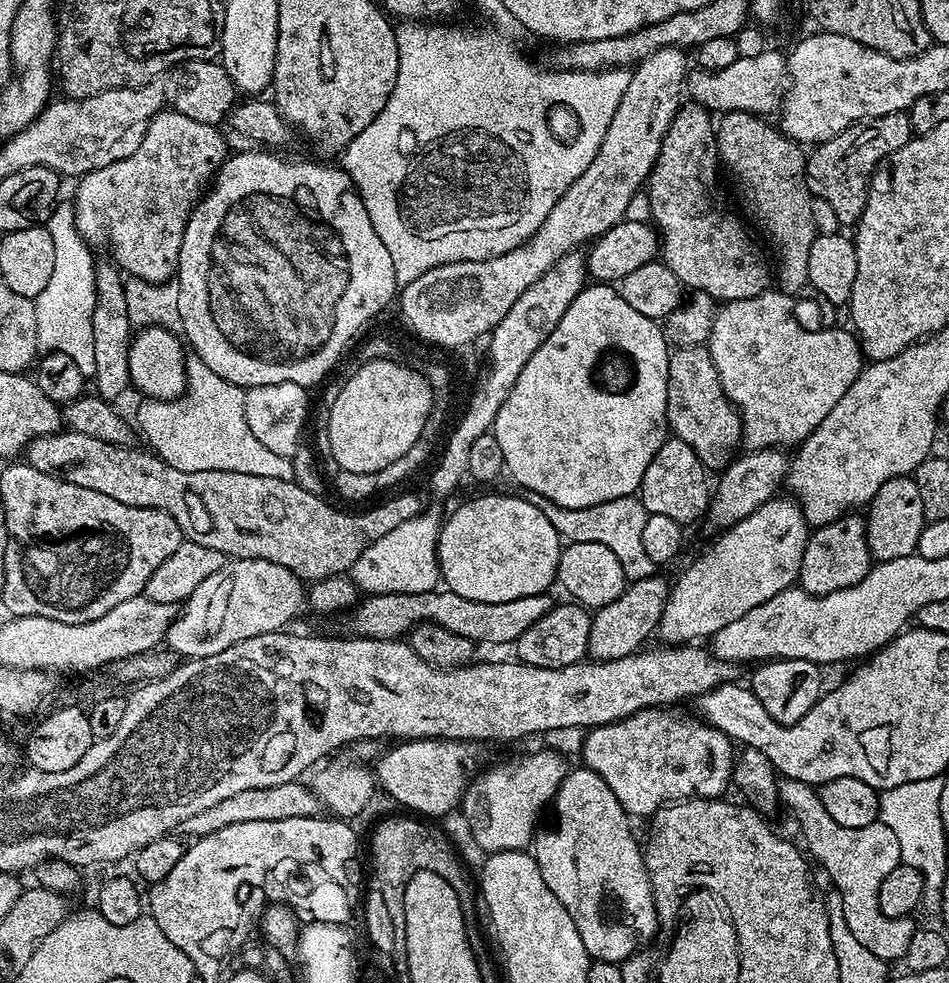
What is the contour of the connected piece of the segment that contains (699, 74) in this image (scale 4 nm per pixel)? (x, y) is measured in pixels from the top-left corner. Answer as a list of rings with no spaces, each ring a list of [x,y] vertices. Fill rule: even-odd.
[[[766,50],[762,54],[758,54],[758,58],[742,58],[739,56],[734,62],[730,62],[730,66],[726,66],[722,70],[706,70],[699,66],[693,67],[688,73],[686,81],[686,92],[689,97],[702,107],[708,109],[712,114],[723,114],[726,112],[750,112],[753,114],[769,114],[775,113],[782,103],[782,89],[786,84],[786,56],[782,51],[772,52]]]

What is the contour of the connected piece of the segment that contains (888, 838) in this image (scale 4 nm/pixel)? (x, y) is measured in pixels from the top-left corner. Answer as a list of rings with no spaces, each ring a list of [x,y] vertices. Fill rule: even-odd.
[[[786,778],[779,779],[777,784],[781,803],[784,806],[787,805],[795,818],[798,819],[802,836],[807,846],[805,846],[807,853],[810,856],[812,854],[815,860],[826,870],[832,880],[831,885],[842,896],[846,926],[849,927],[850,933],[854,934],[854,938],[878,958],[887,962],[894,962],[894,960],[903,961],[910,947],[914,924],[911,924],[912,920],[908,918],[895,920],[894,918],[886,917],[878,906],[878,891],[881,890],[882,880],[900,864],[901,850],[899,849],[898,838],[895,837],[894,830],[879,820],[862,828],[844,828],[830,817],[817,789],[813,785]]]

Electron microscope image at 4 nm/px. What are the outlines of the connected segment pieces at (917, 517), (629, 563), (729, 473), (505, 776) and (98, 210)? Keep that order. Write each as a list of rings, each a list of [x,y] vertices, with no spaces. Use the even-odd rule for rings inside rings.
[[[899,476],[890,478],[890,482],[882,482],[882,490],[878,490],[871,504],[867,505],[864,521],[866,542],[873,561],[883,562],[913,555],[918,546],[918,534],[922,534],[925,523],[922,494],[912,476]]]
[[[533,492],[527,493],[526,498],[531,504],[538,506],[538,510],[546,514],[546,518],[550,518],[550,526],[554,526],[561,541],[568,544],[598,542],[606,546],[606,550],[613,552],[614,558],[618,558],[618,563],[622,565],[625,581],[644,580],[647,576],[657,575],[658,565],[646,554],[646,549],[642,546],[642,529],[646,527],[649,513],[639,495],[614,498],[610,502],[598,502],[598,506],[586,506],[578,510],[563,508]]]
[[[779,447],[748,450],[737,455],[727,468],[719,473],[720,485],[715,485],[711,493],[706,520],[716,527],[716,530],[733,528],[742,518],[750,518],[754,510],[758,510],[766,501],[773,499],[776,492],[785,483],[788,474],[789,457],[783,456]]]
[[[547,746],[541,752],[520,756],[509,764],[496,764],[465,787],[462,809],[472,831],[472,840],[484,854],[519,852],[533,843],[540,811],[544,804],[551,805],[555,801],[556,791],[570,771],[567,762],[563,755]]]
[[[175,110],[157,113],[149,122],[145,137],[134,154],[79,177],[74,207],[76,228],[80,235],[92,246],[108,239],[108,248],[112,251],[111,263],[121,273],[151,284],[171,281],[178,272],[186,222],[204,195],[206,185],[219,172],[230,152],[220,131],[217,125],[194,122],[194,118],[186,118],[186,114],[178,114]]]

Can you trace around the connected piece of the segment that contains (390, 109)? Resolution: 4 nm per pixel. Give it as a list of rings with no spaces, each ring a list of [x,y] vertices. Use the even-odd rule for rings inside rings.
[[[404,22],[396,28],[396,41],[398,42],[398,78],[394,82],[394,90],[390,94],[390,98],[386,98],[386,106],[382,106],[382,110],[374,118],[374,122],[370,122],[370,126],[366,126],[366,130],[362,130],[362,134],[358,134],[350,141],[347,148],[342,153],[342,167],[348,176],[352,179],[352,185],[356,187],[357,194],[362,198],[362,202],[366,206],[366,214],[370,216],[370,222],[374,226],[374,230],[378,234],[378,238],[382,238],[382,242],[386,242],[386,250],[390,250],[390,262],[394,262],[394,274],[396,275],[397,285],[403,286],[414,282],[418,278],[422,278],[422,274],[426,274],[428,270],[434,270],[436,266],[450,264],[452,262],[466,262],[467,260],[490,260],[495,256],[502,256],[519,248],[525,240],[530,239],[532,235],[546,222],[546,218],[560,198],[564,191],[574,183],[577,178],[586,170],[586,166],[590,166],[590,162],[594,162],[594,154],[598,154],[598,146],[602,146],[602,138],[606,138],[606,130],[610,126],[610,118],[614,118],[614,110],[618,110],[618,102],[622,102],[622,94],[626,90],[626,82],[630,82],[630,71],[628,70],[605,70],[600,72],[583,72],[577,70],[563,70],[564,72],[551,72],[548,68],[539,68],[532,60],[527,60],[522,53],[516,49],[516,44],[504,32],[499,32],[496,28],[459,28],[458,25],[452,24],[456,22]],[[555,104],[565,104],[566,107],[572,108],[574,115],[580,119],[580,133],[576,136],[573,144],[563,144],[560,140],[552,137],[552,132],[548,129],[548,111]]]

